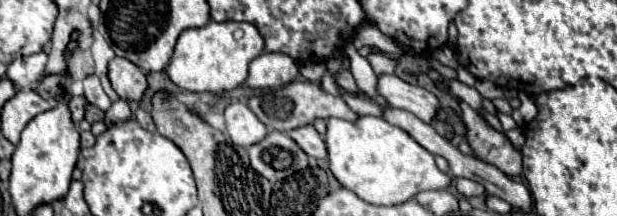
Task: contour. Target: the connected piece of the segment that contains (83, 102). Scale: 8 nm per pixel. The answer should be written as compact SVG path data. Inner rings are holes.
M73 96L69 100L69 108L71 108L71 116L73 116L73 122L79 124L83 118L85 118L85 108L87 108L89 100L85 96Z

